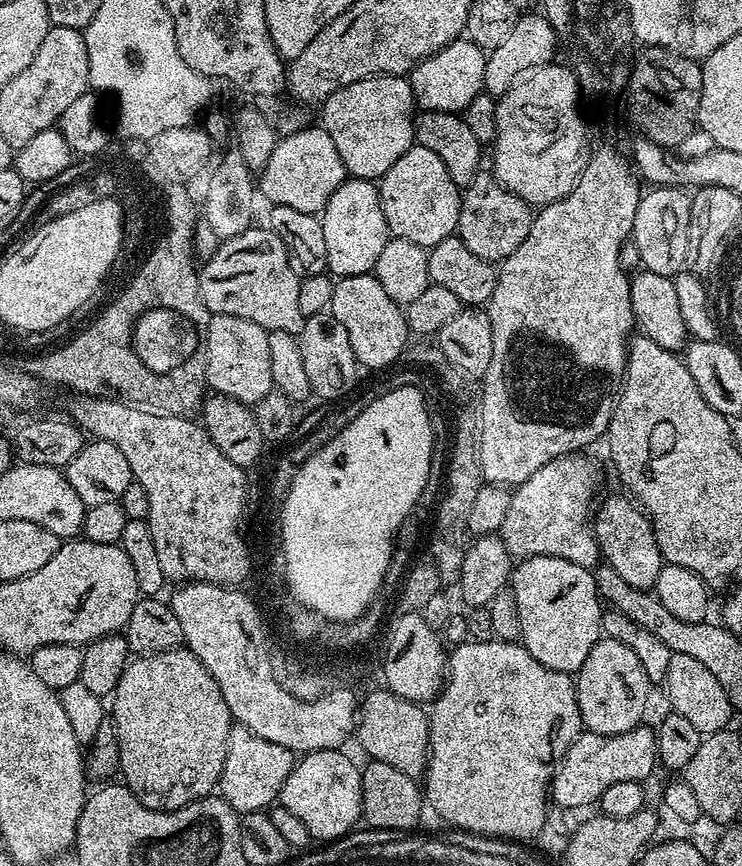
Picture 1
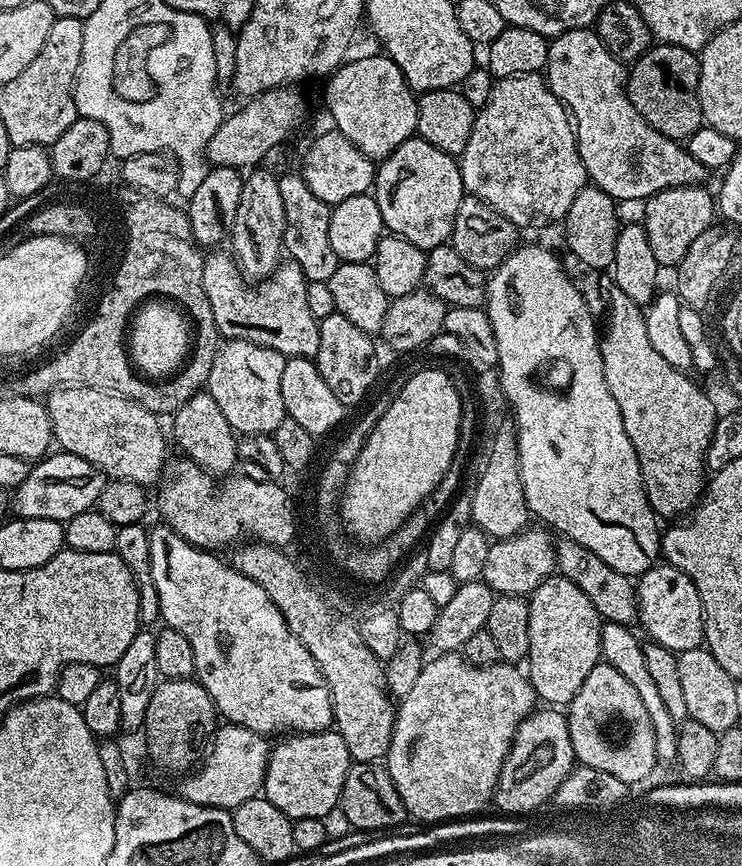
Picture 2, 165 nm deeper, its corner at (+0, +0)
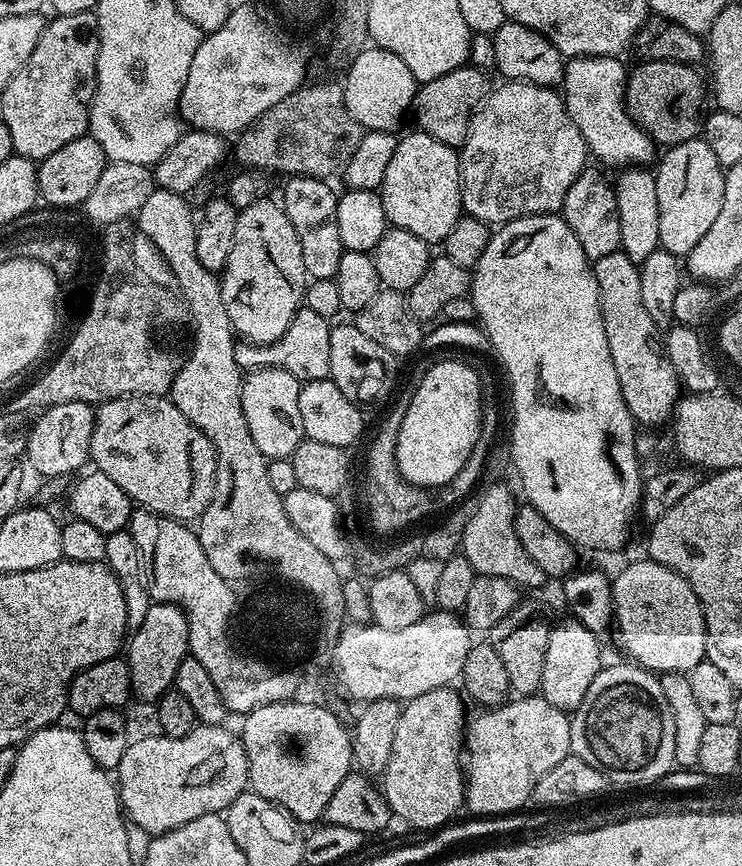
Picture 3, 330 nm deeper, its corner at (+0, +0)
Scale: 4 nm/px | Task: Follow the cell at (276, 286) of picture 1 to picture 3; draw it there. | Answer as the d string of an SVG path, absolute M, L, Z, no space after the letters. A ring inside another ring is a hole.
M306 306L296 311L296 317L290 322L286 334L272 344L237 343L234 358L242 370L254 368L281 368L294 374L297 380L327 380L330 370L330 321L314 314Z

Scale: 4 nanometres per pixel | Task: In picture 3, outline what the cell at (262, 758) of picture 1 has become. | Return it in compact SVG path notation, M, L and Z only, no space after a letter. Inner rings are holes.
M200 724L185 736L155 735L144 736L141 740L133 739L126 754L122 754L122 762L114 769L123 811L133 825L136 823L147 834L169 832L186 822L194 822L194 818L223 813L230 802L234 802L234 798L249 787L248 754L243 739L237 733L235 736L228 726Z

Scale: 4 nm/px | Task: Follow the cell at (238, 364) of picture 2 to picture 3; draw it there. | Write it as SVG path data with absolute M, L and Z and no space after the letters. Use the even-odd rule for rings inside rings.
M254 368L240 381L240 405L250 426L250 438L269 460L291 457L293 450L305 439L302 414L298 414L301 381L281 368Z

